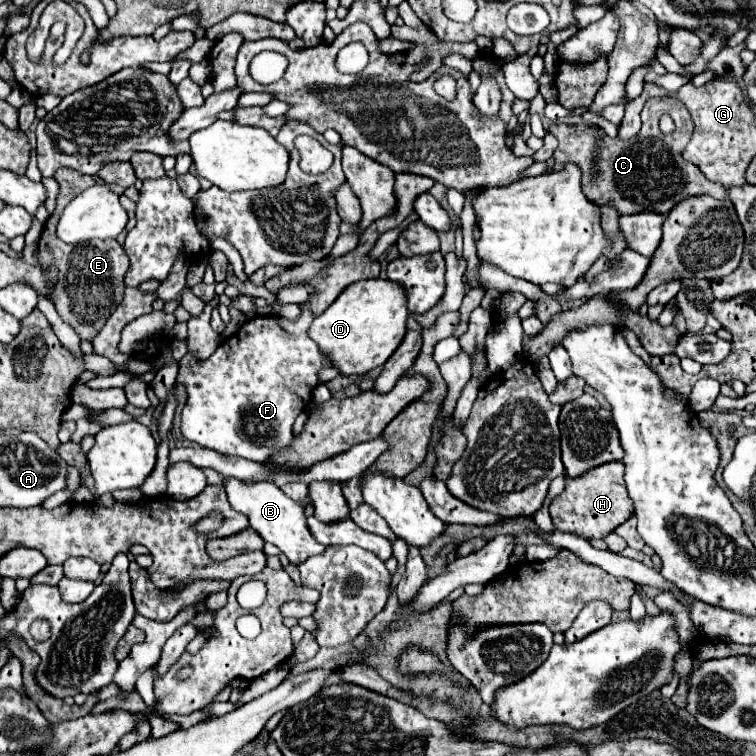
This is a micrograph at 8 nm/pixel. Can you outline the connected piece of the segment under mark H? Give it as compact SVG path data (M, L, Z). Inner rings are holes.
M611 462L599 468L593 468L583 478L565 476L563 494L557 496L549 506L549 514L557 530L569 532L581 538L603 538L605 534L613 532L621 522L625 522L633 514L631 512L633 504L631 504L631 498L627 496L623 474L625 474L625 464Z

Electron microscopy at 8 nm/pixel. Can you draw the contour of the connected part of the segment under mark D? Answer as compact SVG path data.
M383 278L361 280L347 286L339 298L313 320L309 336L323 352L329 352L333 366L339 366L341 374L367 374L369 370L383 366L403 342L407 318L407 290L399 282Z

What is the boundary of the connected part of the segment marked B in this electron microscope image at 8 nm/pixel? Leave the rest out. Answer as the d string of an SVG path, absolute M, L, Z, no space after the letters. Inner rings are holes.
M227 478L225 492L227 492L227 500L229 500L231 508L245 514L249 518L251 528L265 542L275 544L289 558L289 562L299 564L299 562L307 560L307 556L323 552L325 546L313 540L313 536L305 524L307 520L305 520L303 508L297 506L279 486L275 486L271 482L243 482L239 478Z

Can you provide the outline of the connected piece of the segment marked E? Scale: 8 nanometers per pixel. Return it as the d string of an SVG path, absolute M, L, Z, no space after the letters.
M63 168L53 176L61 190L57 196L57 206L53 214L47 218L41 238L39 238L39 262L47 268L57 268L57 282L49 286L49 300L55 304L59 316L63 322L67 322L83 340L93 340L95 334L103 328L107 322L107 316L115 312L115 308L123 300L123 278L129 268L127 254L117 244L117 240L91 240L87 244L67 244L57 238L55 226L59 222L61 212L65 206L83 190L93 186L93 178L87 174L81 174L77 170Z

